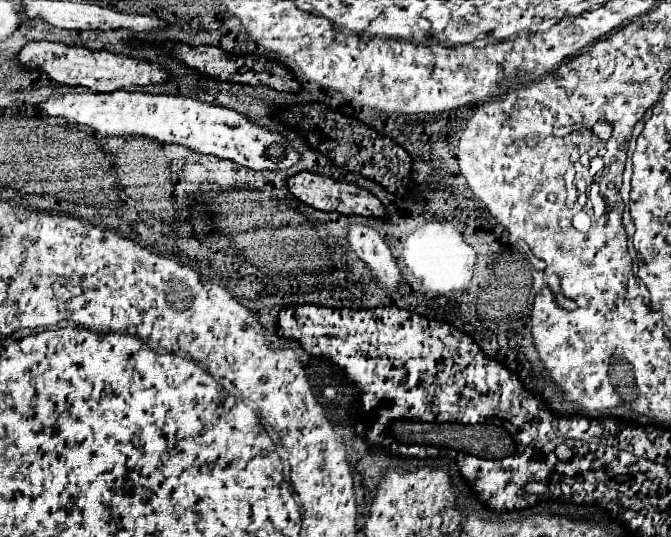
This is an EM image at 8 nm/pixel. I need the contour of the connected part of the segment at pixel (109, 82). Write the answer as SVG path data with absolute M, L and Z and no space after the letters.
M30 41L26 43L20 53L18 61L26 71L44 71L54 81L64 85L86 85L92 91L114 91L132 85L150 85L150 83L164 83L170 81L170 75L146 61L136 61L124 55L112 55L108 51L90 51L84 47L72 47L64 43L50 43L50 41Z

